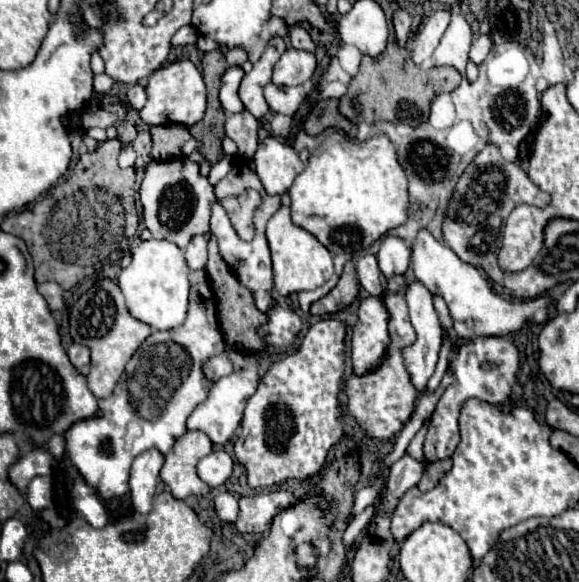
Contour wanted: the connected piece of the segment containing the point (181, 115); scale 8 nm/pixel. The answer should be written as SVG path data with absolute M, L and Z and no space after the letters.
M176 61L166 67L156 69L146 79L146 105L140 109L140 119L146 125L170 125L180 123L192 127L204 117L206 111L206 85L202 81L202 73L190 61Z

